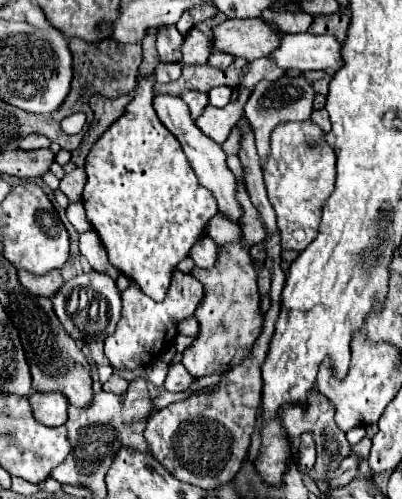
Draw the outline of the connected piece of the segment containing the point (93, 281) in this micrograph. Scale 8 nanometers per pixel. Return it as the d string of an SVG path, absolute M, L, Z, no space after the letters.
M96 271L82 273L66 281L62 289L54 295L52 303L54 303L54 311L60 323L64 325L66 333L78 345L84 345L90 341L104 341L106 337L110 337L116 329L116 323L120 319L120 307L122 307L116 283L108 275L102 275Z

